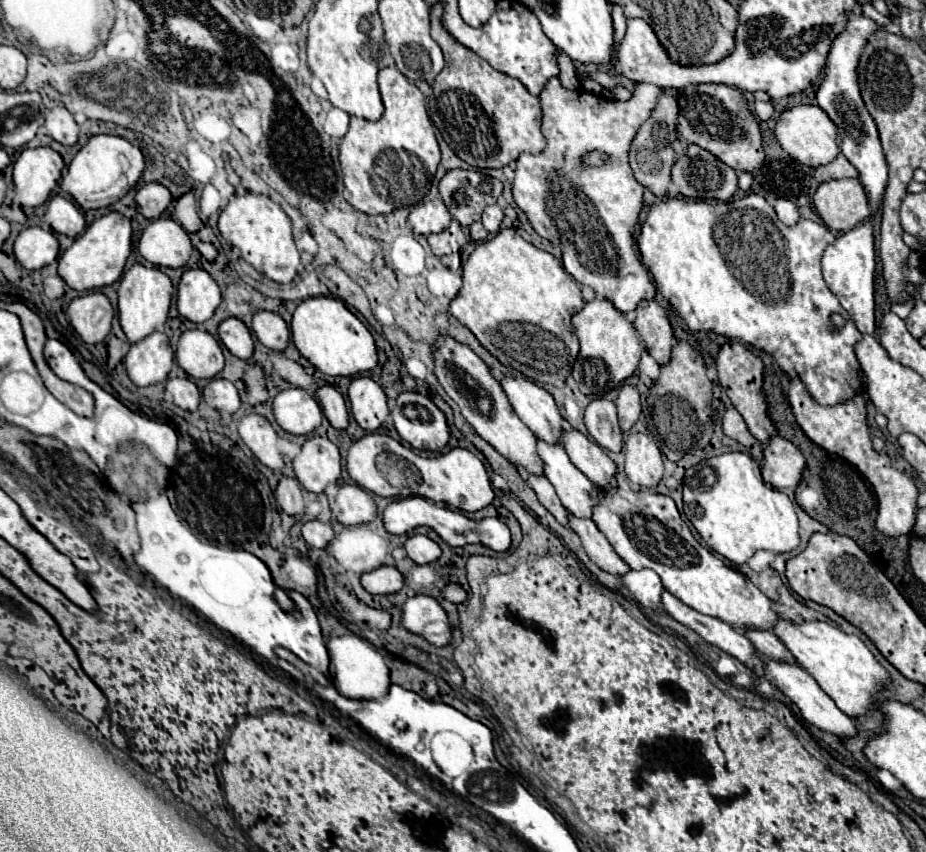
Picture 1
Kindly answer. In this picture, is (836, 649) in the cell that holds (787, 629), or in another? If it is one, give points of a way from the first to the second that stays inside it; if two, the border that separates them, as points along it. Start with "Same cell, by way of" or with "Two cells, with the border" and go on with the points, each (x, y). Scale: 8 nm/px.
Same cell, by way of (820, 647)

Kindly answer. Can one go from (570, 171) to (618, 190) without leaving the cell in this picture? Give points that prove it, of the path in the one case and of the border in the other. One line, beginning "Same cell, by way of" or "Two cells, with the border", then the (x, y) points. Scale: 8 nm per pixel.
Same cell, by way of (593, 181)

